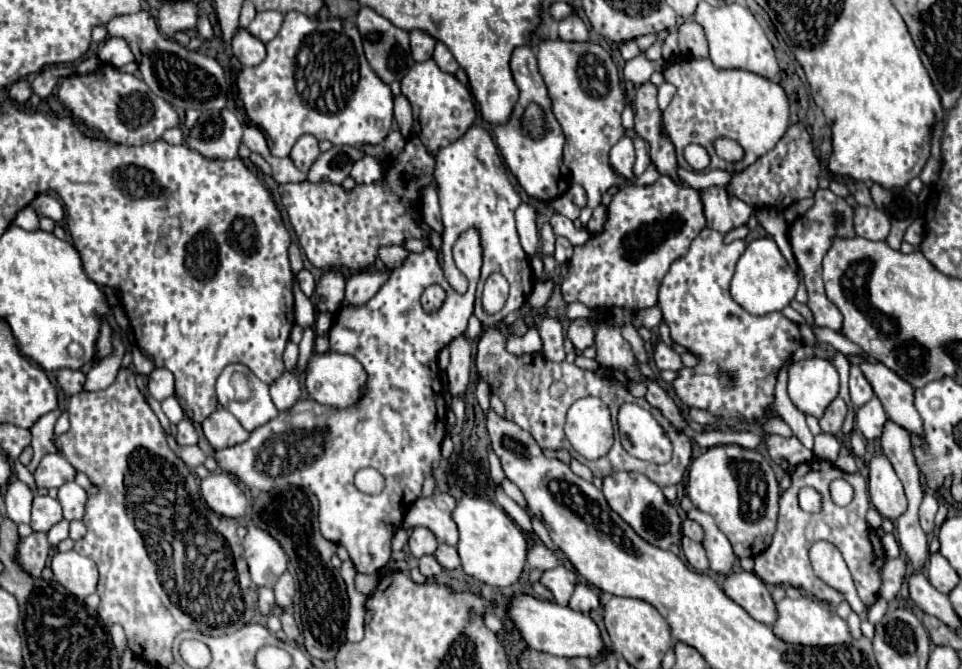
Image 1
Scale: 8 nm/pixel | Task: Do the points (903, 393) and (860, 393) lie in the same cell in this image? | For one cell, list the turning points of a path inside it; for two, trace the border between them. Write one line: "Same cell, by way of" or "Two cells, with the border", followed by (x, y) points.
Two cells, with the border (851, 363), (859, 363), (859, 365), (862, 367), (863, 373), (867, 375), (867, 379), (871, 382), (872, 388), (875, 392), (875, 397)

